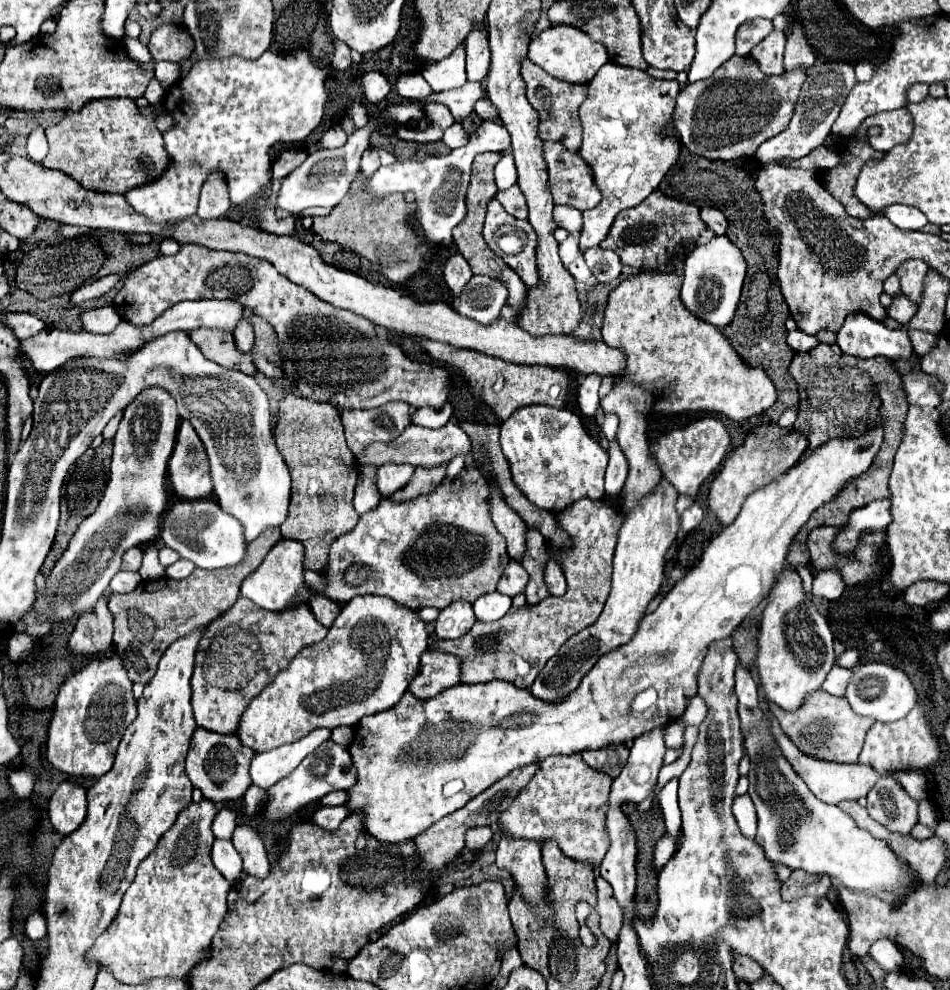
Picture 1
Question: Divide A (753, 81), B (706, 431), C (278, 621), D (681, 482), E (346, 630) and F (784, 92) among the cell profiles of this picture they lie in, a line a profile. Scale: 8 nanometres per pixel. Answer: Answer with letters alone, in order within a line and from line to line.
A F
B D
C
E

